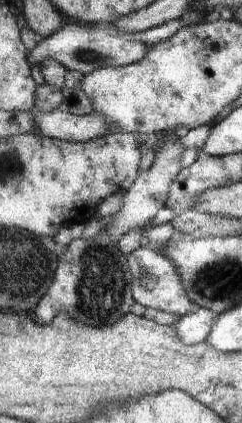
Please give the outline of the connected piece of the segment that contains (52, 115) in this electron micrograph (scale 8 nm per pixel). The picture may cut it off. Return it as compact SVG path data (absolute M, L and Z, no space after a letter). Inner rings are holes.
M60 108L51 112L32 110L32 115L37 133L64 141L87 142L110 132L104 116L95 110L83 116L62 111Z

